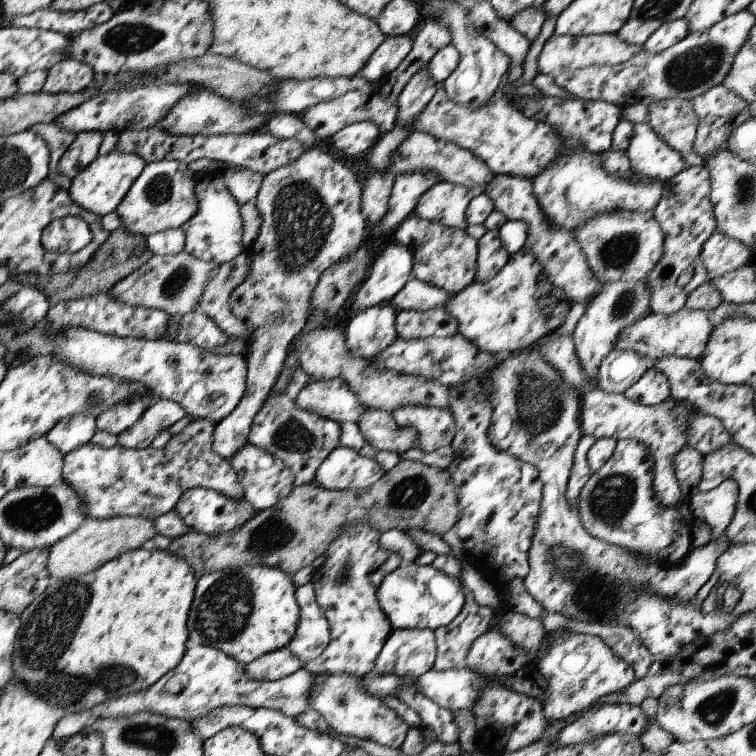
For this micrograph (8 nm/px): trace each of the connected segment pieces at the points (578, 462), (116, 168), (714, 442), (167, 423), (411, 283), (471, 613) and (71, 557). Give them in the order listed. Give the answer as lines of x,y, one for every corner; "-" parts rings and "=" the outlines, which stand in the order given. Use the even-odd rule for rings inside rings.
583,435
578,442
578,447
574,452
573,466
571,467
570,477
568,480
566,498
571,502
572,508
576,508
576,502
582,488
590,479
591,471
587,462
588,450
596,442
594,436
=
113,150
106,156
98,156
86,170
82,170
70,184
70,198
80,204
85,210
90,210
98,216
104,217
110,212
116,211
123,202
124,196
128,194
136,178
144,172
146,160
134,152
122,152
=
701,413
690,420
686,430
686,440
688,440
687,445
698,450
703,456
733,442
732,436
718,418
=
172,400
154,402
133,425
118,434
118,445
128,449
146,449
152,442
187,416
186,410
=
415,277
408,280
408,284
392,298
391,306
397,312
406,310
432,310
432,308
445,308
452,294
446,290
441,290
430,284
421,282
=
467,589
465,594
466,602
462,612
448,626
433,630
437,642
433,668
438,671
465,668
470,644
490,629
490,620
495,614
493,608
480,606
=
137,516
84,519
84,522
76,528
76,532
70,532
66,538
54,543
48,550
46,570
50,581
88,574
106,562
118,558
120,554
140,548
146,540
154,538
155,534
157,532
154,519

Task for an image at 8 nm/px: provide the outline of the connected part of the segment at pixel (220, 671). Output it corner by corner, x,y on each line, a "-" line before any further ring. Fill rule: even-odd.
190,643
182,660
176,668
166,672
158,682
154,682
146,690
138,690
132,694
124,694
106,702
105,718
120,718
136,714
140,710
166,716
167,719
186,721
202,718
216,708
222,706
245,706
250,708
264,707
284,712
286,716
298,716
308,708
310,684
314,682
314,674
303,666
300,670
276,681
259,681
248,678
244,667
234,662
230,656
217,648

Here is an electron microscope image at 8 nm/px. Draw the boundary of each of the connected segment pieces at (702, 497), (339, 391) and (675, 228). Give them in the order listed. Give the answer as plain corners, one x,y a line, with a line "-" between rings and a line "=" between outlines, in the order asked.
726,480
709,492
698,492
689,502
689,513
693,518
700,518
712,526
712,538
716,540
727,530
732,518
738,510
738,484
734,480
=
340,378
312,381
306,388
295,390
293,396
298,408
340,424
357,423
366,412
366,406
=
703,164
682,170
671,180
662,182
662,186
664,190
654,208
653,218
665,235
664,252
646,282
650,288
650,313
670,315
686,307
688,296
707,282
700,250
702,244
717,231
717,222
710,202
710,176

